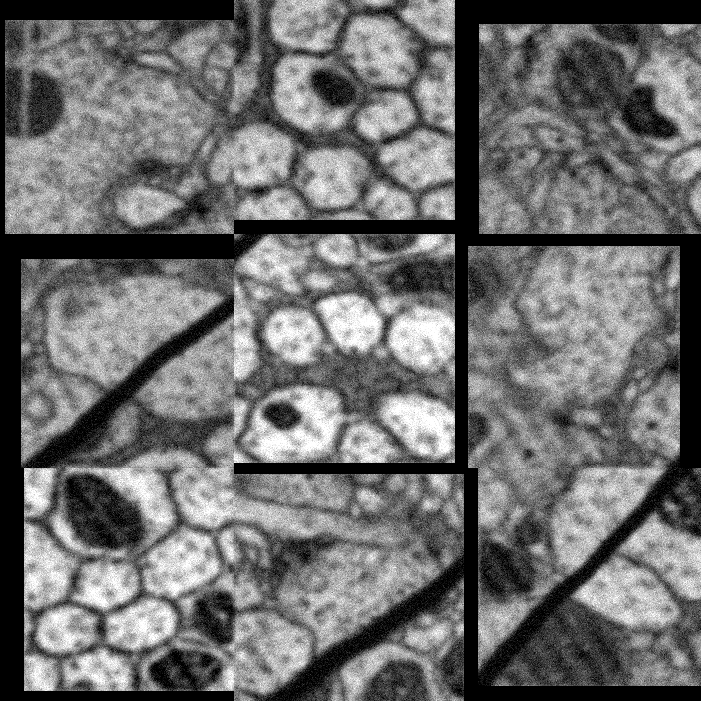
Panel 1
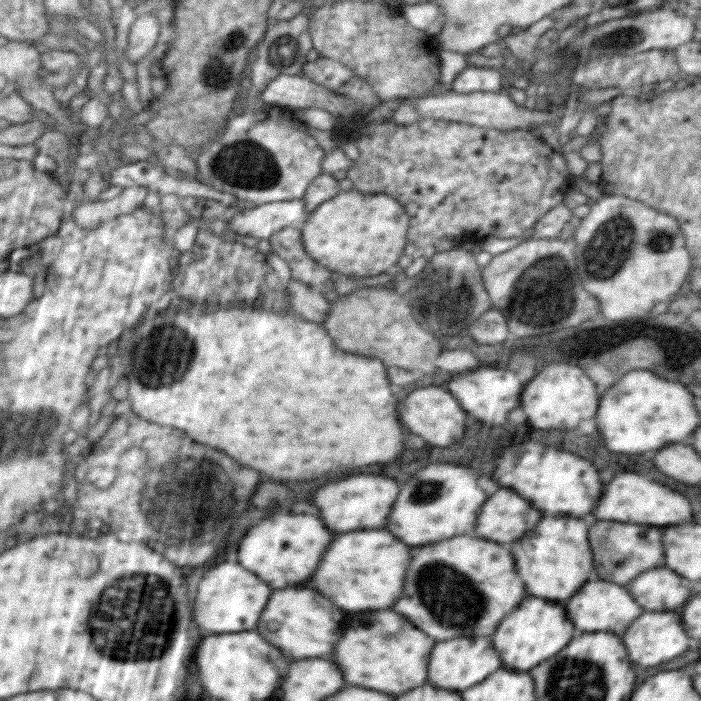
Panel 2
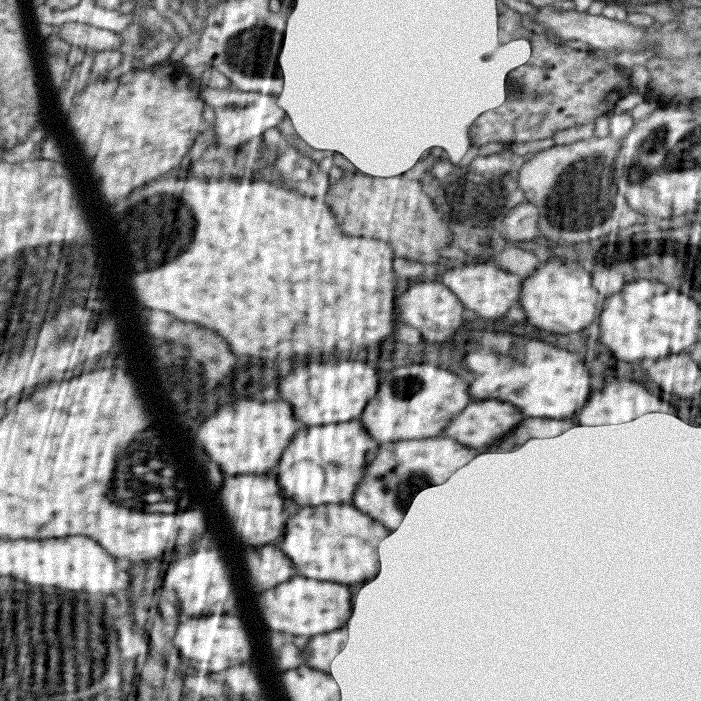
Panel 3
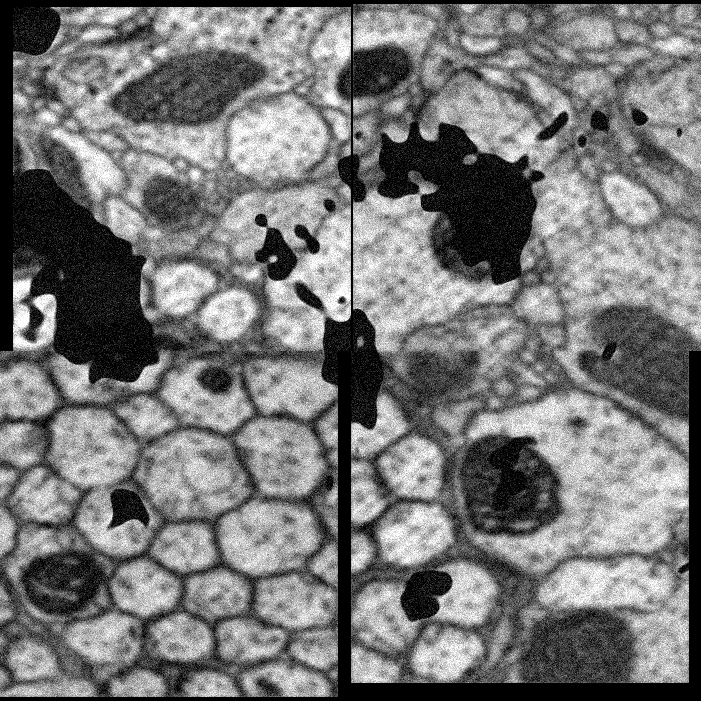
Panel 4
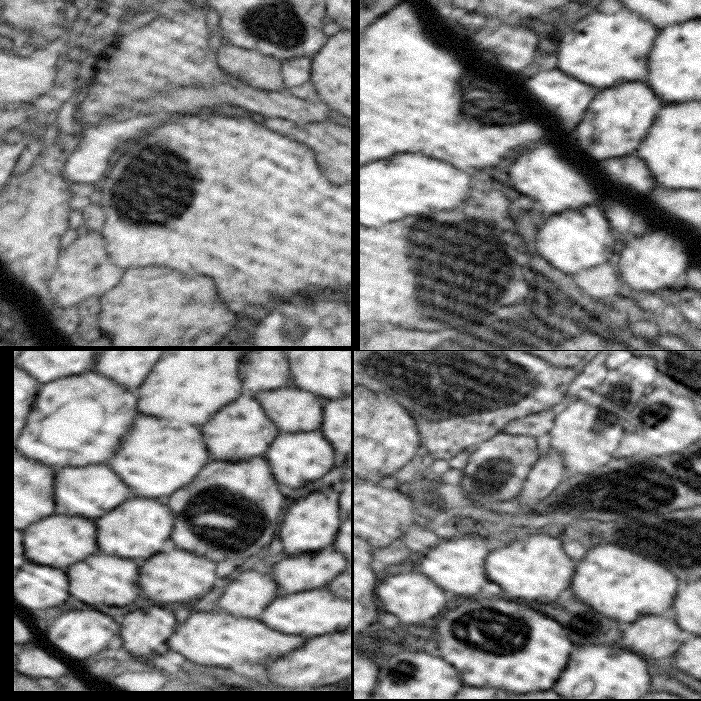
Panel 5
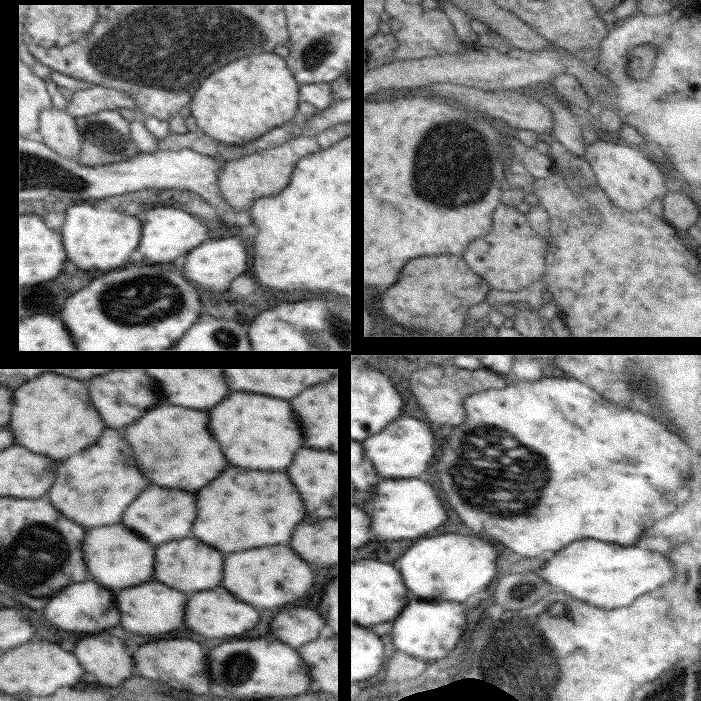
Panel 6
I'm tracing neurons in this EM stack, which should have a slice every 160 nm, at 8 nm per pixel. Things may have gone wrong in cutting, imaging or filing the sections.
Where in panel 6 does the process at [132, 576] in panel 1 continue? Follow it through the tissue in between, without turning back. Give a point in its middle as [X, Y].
[158, 515]

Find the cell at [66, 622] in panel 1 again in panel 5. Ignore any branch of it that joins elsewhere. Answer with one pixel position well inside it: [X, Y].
[61, 541]

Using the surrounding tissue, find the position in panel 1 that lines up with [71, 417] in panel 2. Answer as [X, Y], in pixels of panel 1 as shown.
[643, 342]

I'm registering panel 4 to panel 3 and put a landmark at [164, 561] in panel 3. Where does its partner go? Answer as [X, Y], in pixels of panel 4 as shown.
[487, 581]

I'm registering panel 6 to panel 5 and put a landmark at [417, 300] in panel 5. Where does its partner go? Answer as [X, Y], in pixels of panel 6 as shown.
[573, 688]

